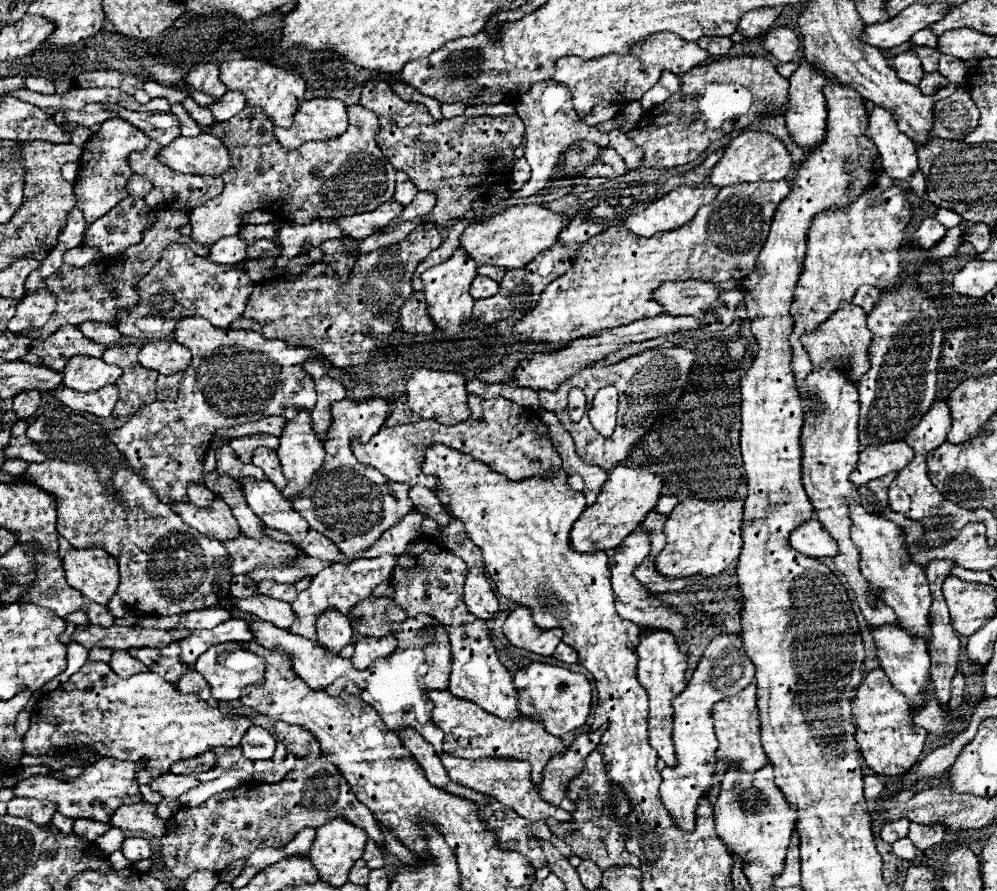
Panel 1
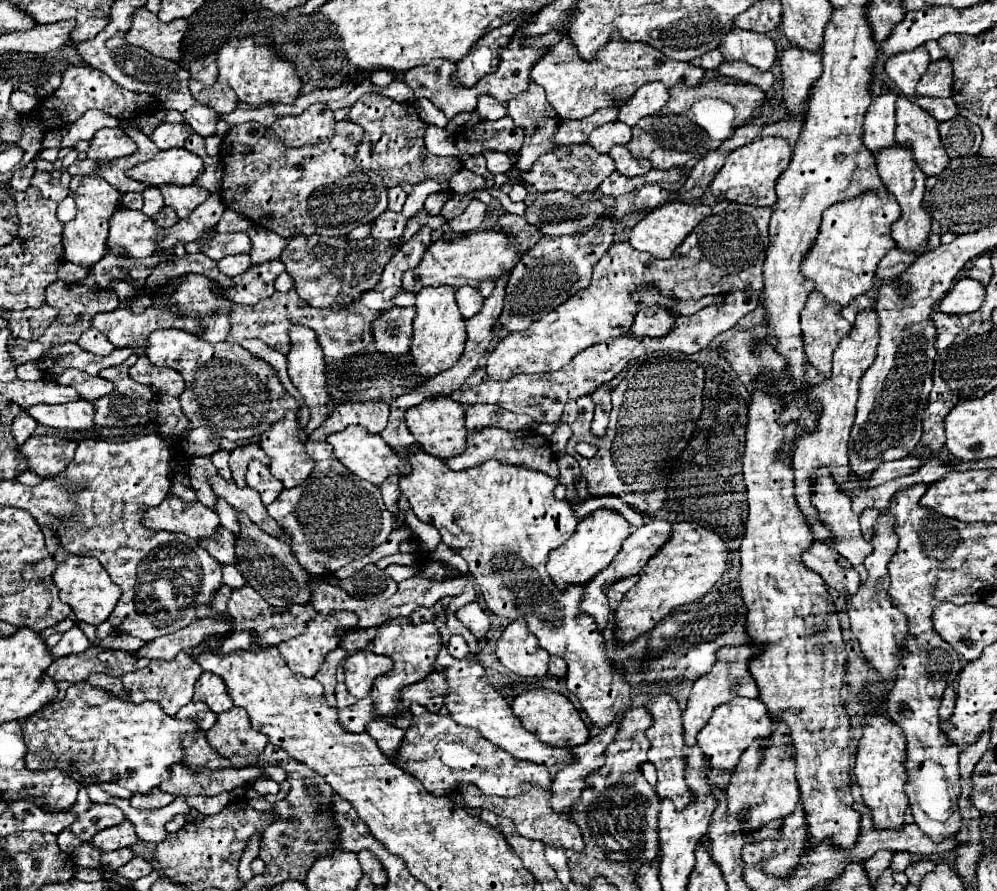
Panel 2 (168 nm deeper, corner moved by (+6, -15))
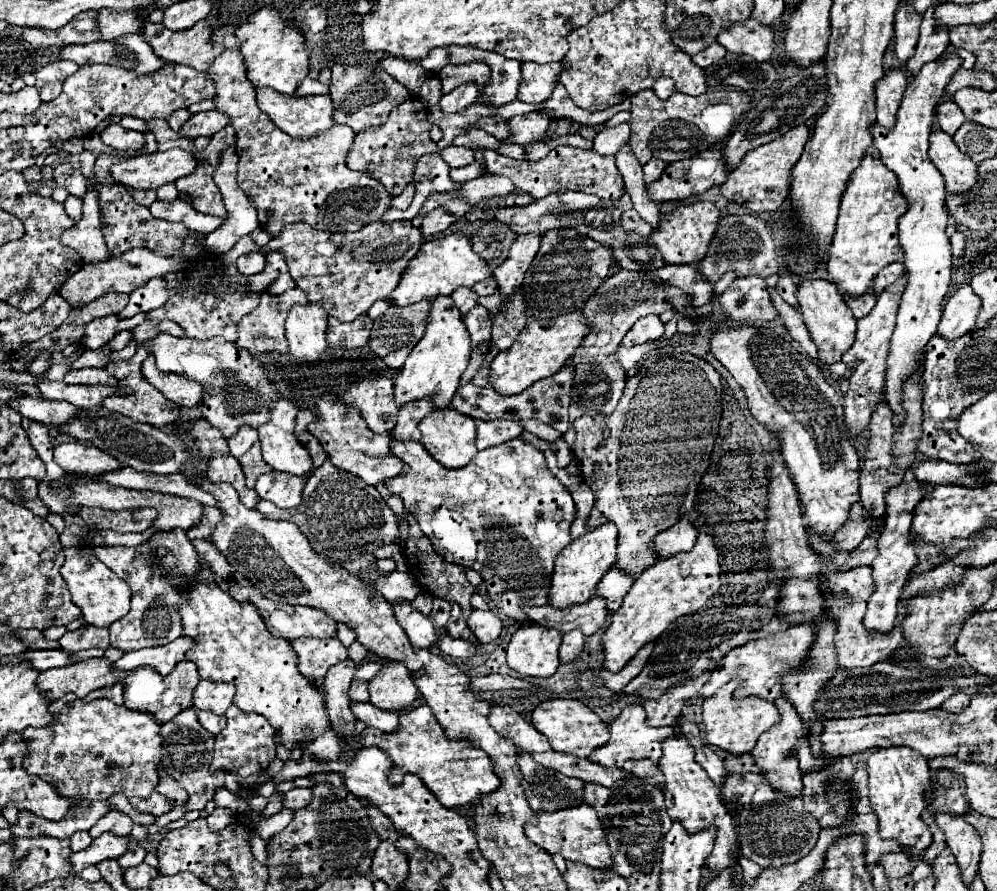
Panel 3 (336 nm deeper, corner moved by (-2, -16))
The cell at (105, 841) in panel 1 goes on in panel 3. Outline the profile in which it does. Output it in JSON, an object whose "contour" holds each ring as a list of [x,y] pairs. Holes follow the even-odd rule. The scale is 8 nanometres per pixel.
{"contour":[[[130,848],[128,852],[124,852],[120,858],[118,858],[118,864],[122,870],[130,868],[130,866],[138,866],[144,862],[144,856],[146,856],[146,850],[144,848]]]}

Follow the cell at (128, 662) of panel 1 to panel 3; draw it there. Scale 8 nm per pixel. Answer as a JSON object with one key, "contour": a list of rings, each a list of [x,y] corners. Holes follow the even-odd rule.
{"contour":[[[118,682],[118,684],[108,686],[108,688],[98,688],[98,690],[90,692],[84,700],[86,700],[86,702],[92,702],[92,700],[98,700],[98,698],[108,698],[108,700],[112,700],[112,702],[116,702],[116,704],[122,704],[122,702],[124,702],[124,700],[122,700],[122,684]]]}

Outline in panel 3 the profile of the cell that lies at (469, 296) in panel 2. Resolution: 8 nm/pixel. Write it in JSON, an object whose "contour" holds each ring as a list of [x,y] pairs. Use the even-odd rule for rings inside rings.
{"contour":[[[456,288],[456,290],[450,294],[450,298],[454,300],[456,308],[458,308],[462,314],[466,314],[470,308],[474,308],[474,306],[476,306],[476,300],[478,300],[478,296],[476,296],[476,292],[474,292],[472,288]]]}

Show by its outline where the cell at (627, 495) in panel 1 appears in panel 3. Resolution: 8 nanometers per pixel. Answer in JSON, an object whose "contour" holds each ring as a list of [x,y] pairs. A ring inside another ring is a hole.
{"contour":[[[604,524],[594,528],[592,532],[576,538],[568,544],[556,558],[554,572],[552,572],[552,586],[550,586],[550,606],[554,608],[570,608],[574,604],[584,604],[594,596],[594,588],[598,580],[614,566],[616,560],[616,528],[614,524]]]}

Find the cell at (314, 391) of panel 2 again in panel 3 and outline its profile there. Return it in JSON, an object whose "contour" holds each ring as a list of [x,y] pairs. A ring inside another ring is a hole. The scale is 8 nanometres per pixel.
{"contour":[[[296,304],[286,318],[286,340],[296,360],[318,360],[326,350],[326,310],[322,304]]]}

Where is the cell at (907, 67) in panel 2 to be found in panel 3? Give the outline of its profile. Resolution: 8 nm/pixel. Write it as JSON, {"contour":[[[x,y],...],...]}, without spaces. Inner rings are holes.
{"contour":[[[932,4],[924,14],[922,14],[922,26],[920,26],[920,40],[916,46],[916,54],[906,62],[906,68],[910,74],[918,74],[920,68],[926,62],[936,60],[946,46],[950,44],[948,38],[948,28],[940,28],[940,24],[934,18],[934,8],[938,4]]]}

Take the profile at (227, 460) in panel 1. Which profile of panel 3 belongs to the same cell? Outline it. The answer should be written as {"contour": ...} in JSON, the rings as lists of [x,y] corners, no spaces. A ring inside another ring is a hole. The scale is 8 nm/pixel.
{"contour":[[[242,426],[234,436],[228,438],[228,446],[230,446],[230,454],[240,458],[246,450],[250,450],[250,446],[258,440],[258,432],[256,428],[250,426]]]}

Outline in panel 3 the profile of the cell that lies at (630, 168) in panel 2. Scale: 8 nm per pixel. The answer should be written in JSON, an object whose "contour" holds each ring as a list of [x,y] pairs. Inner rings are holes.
{"contour":[[[650,160],[648,164],[644,164],[644,180],[646,182],[654,182],[654,180],[658,180],[660,176],[662,176],[662,172],[666,170],[666,162],[662,162],[662,160]]]}

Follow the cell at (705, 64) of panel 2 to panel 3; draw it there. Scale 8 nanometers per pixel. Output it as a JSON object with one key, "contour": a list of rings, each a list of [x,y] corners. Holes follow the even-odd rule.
{"contour":[[[712,42],[708,44],[708,48],[704,48],[702,52],[698,52],[696,56],[692,56],[694,64],[698,64],[700,68],[706,68],[718,60],[722,60],[722,56],[726,54],[726,48],[722,48],[718,42]]]}

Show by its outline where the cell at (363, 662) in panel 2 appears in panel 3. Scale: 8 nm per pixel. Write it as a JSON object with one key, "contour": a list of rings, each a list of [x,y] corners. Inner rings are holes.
{"contour":[[[384,664],[380,674],[368,682],[370,702],[388,712],[398,712],[402,708],[410,708],[412,702],[420,696],[408,668],[404,664],[392,666]]]}

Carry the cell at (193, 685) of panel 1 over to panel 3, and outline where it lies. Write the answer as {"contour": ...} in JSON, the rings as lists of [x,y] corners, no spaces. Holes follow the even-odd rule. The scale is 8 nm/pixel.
{"contour":[[[198,712],[198,720],[210,734],[220,734],[226,726],[226,716],[214,716],[210,712]]]}

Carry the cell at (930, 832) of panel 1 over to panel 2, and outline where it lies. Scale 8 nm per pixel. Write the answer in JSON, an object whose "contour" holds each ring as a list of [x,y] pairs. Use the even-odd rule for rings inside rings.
{"contour":[[[900,851],[900,853],[894,853],[894,859],[892,859],[892,865],[890,865],[890,869],[894,869],[894,871],[904,871],[910,863],[914,863],[916,861],[916,855],[912,855],[912,853],[906,853],[906,851]]]}

